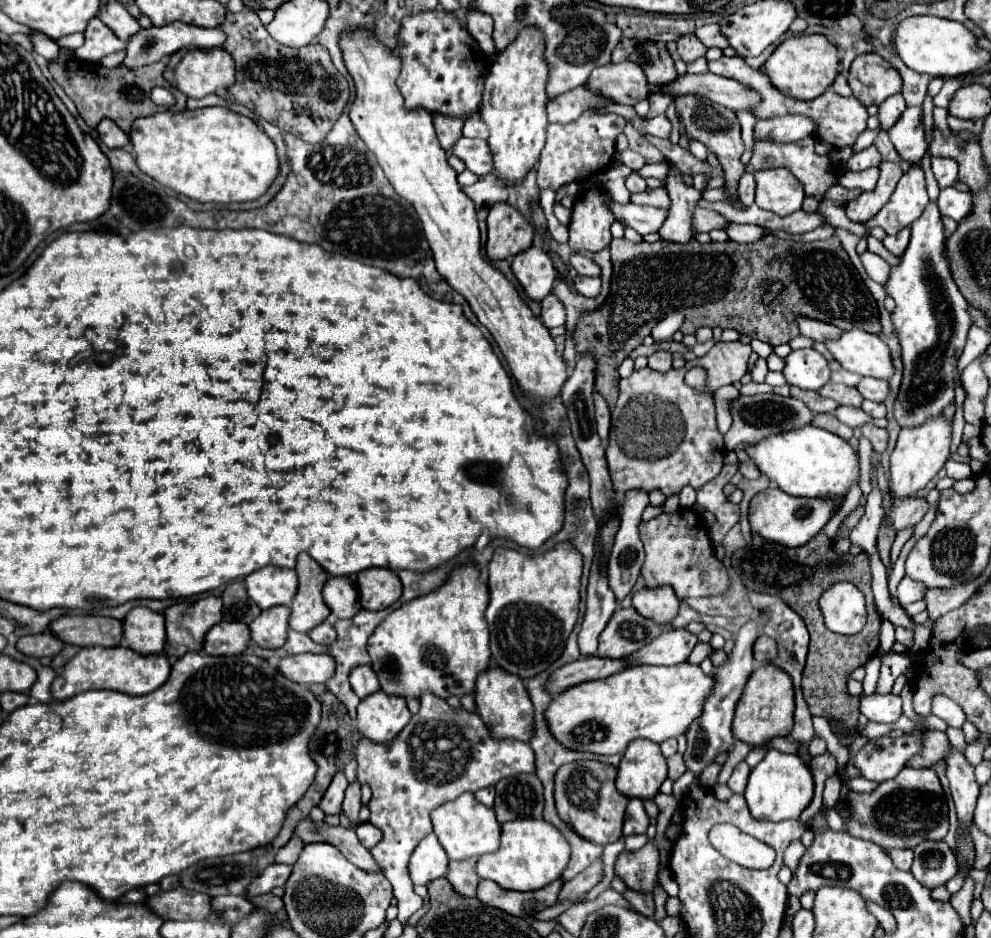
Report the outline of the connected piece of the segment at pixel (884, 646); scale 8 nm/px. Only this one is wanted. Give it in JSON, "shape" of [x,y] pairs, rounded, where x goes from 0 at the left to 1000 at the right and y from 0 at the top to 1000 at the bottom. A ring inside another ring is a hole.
{"shape":[[[892,661],[890,667],[888,667],[888,693],[886,693],[886,699],[890,699],[892,695],[896,695],[902,687],[902,665]]]}

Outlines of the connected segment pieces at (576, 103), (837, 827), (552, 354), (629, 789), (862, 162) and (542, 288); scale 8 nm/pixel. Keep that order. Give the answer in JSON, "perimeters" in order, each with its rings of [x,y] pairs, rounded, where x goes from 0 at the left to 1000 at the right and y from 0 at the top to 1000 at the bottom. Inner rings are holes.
{"perimeters":[[[[583,92],[575,98],[569,98],[557,107],[553,107],[551,119],[553,119],[555,130],[571,132],[571,130],[579,130],[593,115],[605,115],[612,111],[616,111],[616,107],[607,107],[607,102],[595,102],[595,98],[591,98],[591,94]]],[[[829,859],[829,861],[831,865],[836,865],[834,866],[834,873],[836,876],[837,882],[845,887],[853,887],[853,881],[852,881],[852,876],[850,874],[850,872],[848,871],[848,869],[843,866],[844,864],[842,862],[842,860],[840,861],[832,861],[831,859]]],[[[371,30],[345,34],[341,49],[359,94],[359,104],[353,111],[353,128],[361,145],[379,164],[398,203],[418,217],[442,290],[470,318],[482,343],[494,352],[527,420],[543,431],[555,429],[565,420],[573,403],[571,388],[561,377],[553,350],[547,350],[547,343],[525,320],[521,307],[486,273],[478,215],[466,205],[460,183],[452,177],[450,162],[438,145],[436,122],[428,115],[408,115],[408,104],[400,92],[406,70],[402,55],[383,45],[377,32]]],[[[656,789],[634,793],[624,817],[622,840],[634,851],[660,851],[672,832],[672,808],[666,795]]],[[[878,156],[878,158],[862,164],[862,166],[854,173],[854,181],[858,181],[858,183],[868,183],[868,181],[874,181],[874,179],[878,179],[878,177],[886,177],[888,173],[890,173],[888,162],[886,162],[882,156]]],[[[537,262],[531,269],[519,273],[517,290],[537,320],[545,322],[557,311],[561,288],[557,277],[545,264]]]]}

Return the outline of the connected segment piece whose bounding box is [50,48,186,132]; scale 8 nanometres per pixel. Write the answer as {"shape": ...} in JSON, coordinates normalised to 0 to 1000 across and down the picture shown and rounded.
{"shape":[[[61,51],[61,58],[57,64],[50,66],[50,79],[52,83],[65,94],[65,98],[73,104],[73,109],[77,111],[81,124],[85,126],[85,130],[91,136],[99,134],[99,128],[103,126],[111,126],[115,128],[125,141],[131,141],[131,132],[139,126],[139,124],[149,124],[155,119],[161,119],[163,115],[157,113],[151,104],[153,94],[163,92],[170,94],[176,104],[180,104],[178,113],[174,113],[174,117],[186,117],[188,115],[188,102],[184,98],[180,98],[176,92],[172,92],[172,87],[165,85],[163,77],[168,72],[168,66],[155,66],[149,70],[139,70],[139,72],[105,72],[103,68],[97,66],[81,66],[75,60],[71,60],[69,51]]]}

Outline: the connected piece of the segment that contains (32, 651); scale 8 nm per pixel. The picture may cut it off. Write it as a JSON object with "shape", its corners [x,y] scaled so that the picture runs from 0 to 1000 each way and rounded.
{"shape":[[[42,674],[42,676],[34,676],[34,678],[22,678],[16,684],[16,691],[26,699],[42,701],[42,699],[59,697],[63,693],[63,684],[59,680],[54,680],[52,676],[48,678],[48,674]]]}

